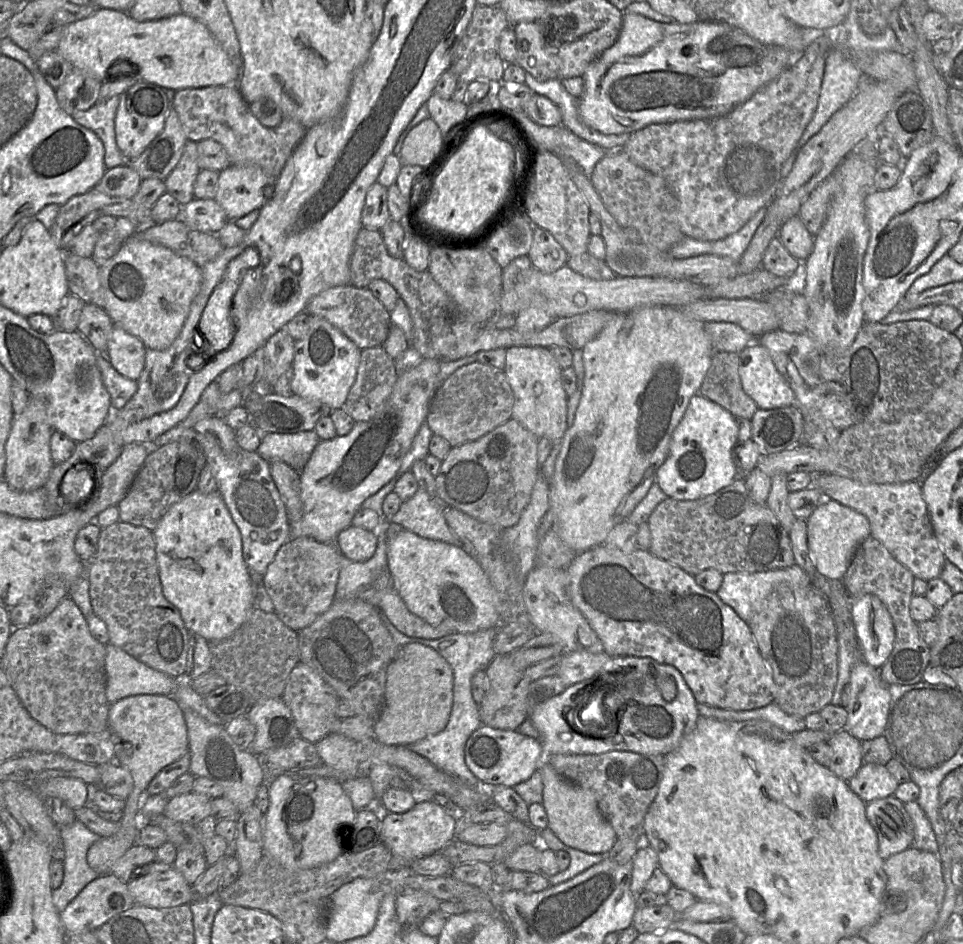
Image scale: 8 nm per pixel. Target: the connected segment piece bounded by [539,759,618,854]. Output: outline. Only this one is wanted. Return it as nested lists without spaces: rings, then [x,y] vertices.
[[[544,759],[539,769],[543,778],[542,804],[548,816],[548,829],[569,847],[590,854],[608,854],[618,838],[612,825],[600,812],[594,792],[564,779]]]

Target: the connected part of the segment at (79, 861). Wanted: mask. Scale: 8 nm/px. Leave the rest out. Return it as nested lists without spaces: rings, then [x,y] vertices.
[[[77,819],[59,827],[64,845],[64,876],[61,885],[52,890],[52,901],[62,912],[87,884],[99,876],[87,863],[86,856],[90,846],[101,837]]]

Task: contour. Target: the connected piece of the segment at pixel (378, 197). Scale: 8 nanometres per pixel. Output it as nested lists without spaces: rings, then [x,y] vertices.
[[[378,182],[367,191],[361,215],[363,227],[381,231],[391,220],[388,210],[387,188]]]

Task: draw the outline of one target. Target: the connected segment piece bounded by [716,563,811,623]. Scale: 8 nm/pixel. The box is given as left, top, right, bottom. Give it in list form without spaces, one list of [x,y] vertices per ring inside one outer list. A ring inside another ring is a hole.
[[[797,563],[767,571],[729,572],[724,574],[716,593],[748,623],[752,615],[761,609],[763,601],[782,582],[810,585],[811,579]]]

